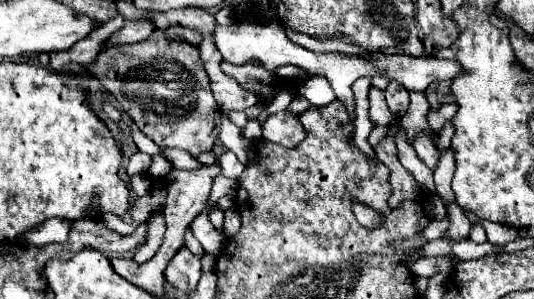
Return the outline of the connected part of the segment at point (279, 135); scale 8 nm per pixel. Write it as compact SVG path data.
M287 110L269 114L265 124L261 126L263 138L275 144L281 144L285 148L297 146L305 138L305 128L301 128L301 122L297 120L297 114L291 114Z

